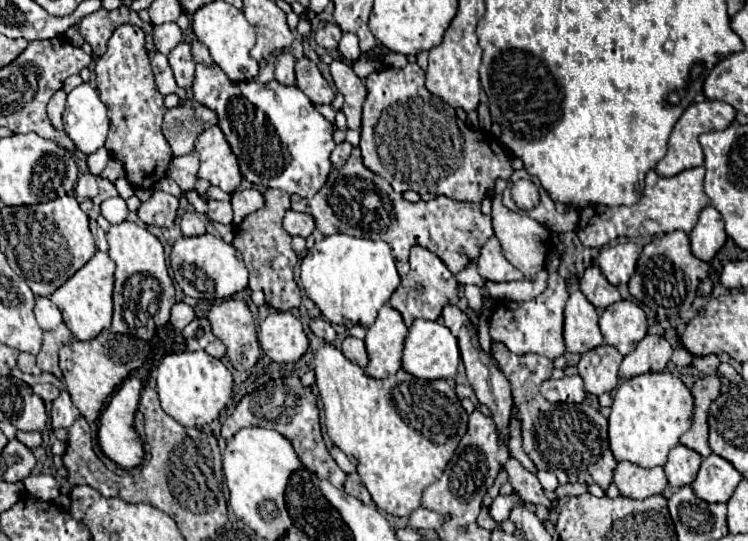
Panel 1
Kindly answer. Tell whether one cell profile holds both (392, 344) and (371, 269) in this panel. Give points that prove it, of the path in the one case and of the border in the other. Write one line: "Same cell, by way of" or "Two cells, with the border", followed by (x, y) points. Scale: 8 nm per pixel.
Two cells, with the border (367, 329), (369, 329), (375, 323), (379, 310), (385, 304), (389, 303)

